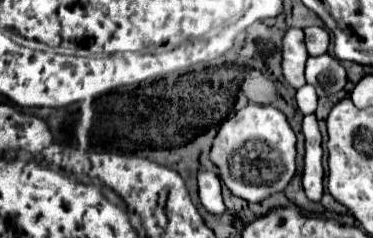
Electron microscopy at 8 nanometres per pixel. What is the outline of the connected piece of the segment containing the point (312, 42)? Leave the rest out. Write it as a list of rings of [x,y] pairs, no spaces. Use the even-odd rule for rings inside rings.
[[[312,26],[312,28],[304,28],[306,32],[306,48],[308,48],[308,54],[310,56],[320,56],[320,54],[326,54],[328,46],[330,46],[330,34],[326,28],[318,28],[318,26]]]

